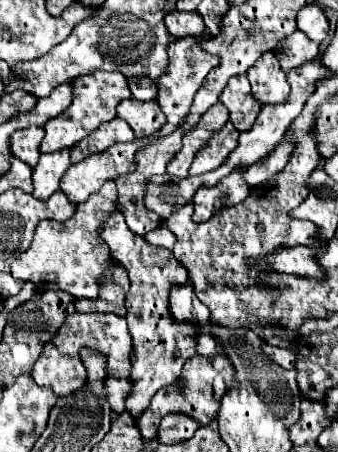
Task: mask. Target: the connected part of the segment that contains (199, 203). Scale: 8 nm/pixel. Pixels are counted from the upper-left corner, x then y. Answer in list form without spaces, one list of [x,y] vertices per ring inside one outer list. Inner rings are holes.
[[[236,169],[232,175],[218,181],[214,187],[202,187],[194,195],[194,221],[208,221],[216,209],[238,205],[250,193],[248,183]]]

